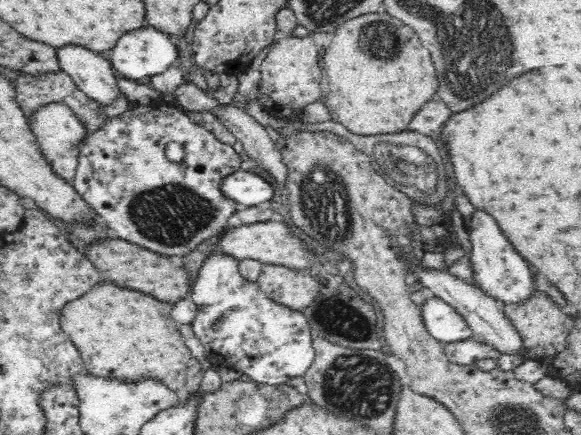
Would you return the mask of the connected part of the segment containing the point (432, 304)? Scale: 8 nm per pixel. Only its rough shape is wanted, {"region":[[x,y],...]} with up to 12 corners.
{"region":[[436,296],[424,302],[429,334],[442,344],[474,336],[462,313]]}

